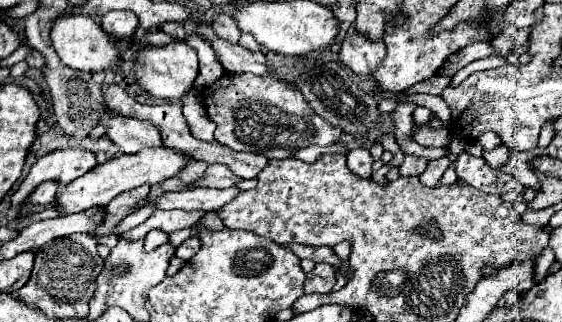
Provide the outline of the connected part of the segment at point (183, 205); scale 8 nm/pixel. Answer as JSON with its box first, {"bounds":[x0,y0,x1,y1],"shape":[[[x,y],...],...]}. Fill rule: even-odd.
{"bounds":[157,187,241,211],"shape":[[[195,187],[175,193],[165,193],[157,199],[157,209],[183,209],[183,211],[219,211],[241,193],[239,187],[231,189],[209,189]]]}

